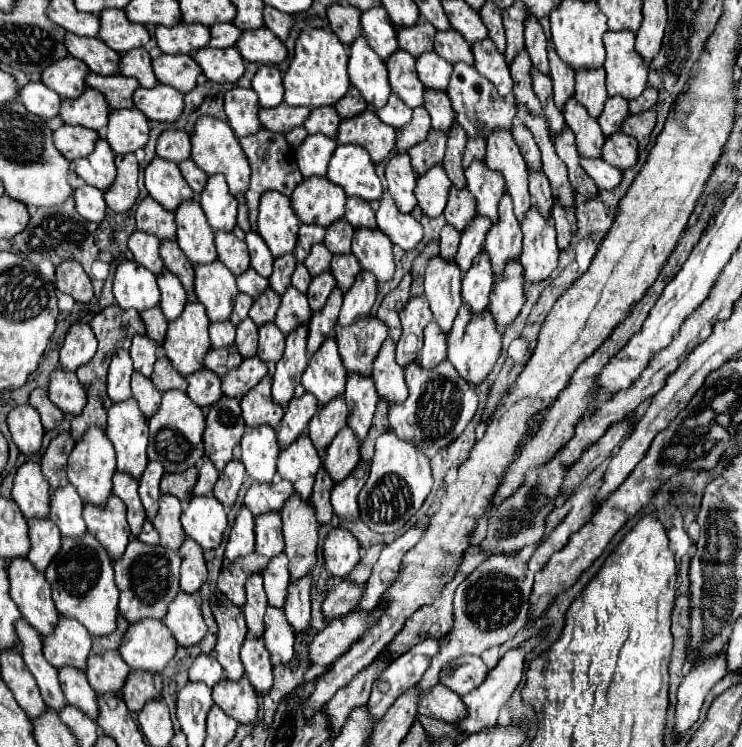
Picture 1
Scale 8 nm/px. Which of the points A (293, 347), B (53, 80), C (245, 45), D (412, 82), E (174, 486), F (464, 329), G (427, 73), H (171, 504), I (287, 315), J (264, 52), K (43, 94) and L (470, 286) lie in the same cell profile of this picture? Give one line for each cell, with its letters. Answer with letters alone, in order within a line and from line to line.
A
B
C J
D
E
F
G
H
I
K
L

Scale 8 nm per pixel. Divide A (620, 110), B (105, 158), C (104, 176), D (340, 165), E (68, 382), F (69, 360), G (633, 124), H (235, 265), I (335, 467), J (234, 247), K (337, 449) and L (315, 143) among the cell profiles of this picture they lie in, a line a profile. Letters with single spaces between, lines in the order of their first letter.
A
B C
D
E
F
G
H J
I K
L

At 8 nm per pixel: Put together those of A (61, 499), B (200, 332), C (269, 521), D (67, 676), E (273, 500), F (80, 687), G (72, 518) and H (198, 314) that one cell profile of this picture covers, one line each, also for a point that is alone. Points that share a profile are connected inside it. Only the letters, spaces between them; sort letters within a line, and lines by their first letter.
A G
B H
C
D F
E

